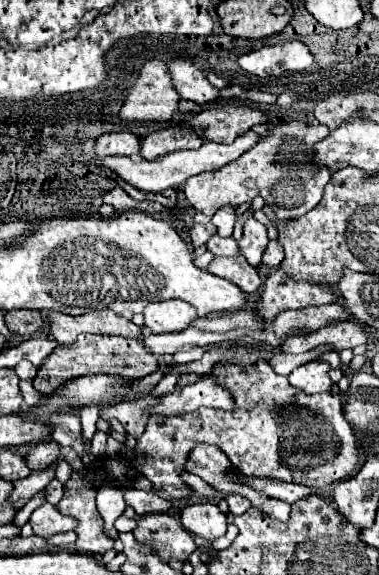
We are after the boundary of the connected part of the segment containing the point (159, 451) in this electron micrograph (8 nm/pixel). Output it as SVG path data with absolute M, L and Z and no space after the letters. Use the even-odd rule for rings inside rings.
M239 356L239 358L227 358L217 364L213 370L215 374L223 376L223 384L231 388L231 394L235 396L235 408L233 410L215 410L215 408L199 408L189 414L179 416L149 416L145 432L137 438L135 454L143 452L147 458L147 464L143 464L141 472L153 482L155 488L163 488L169 492L171 500L177 498L189 498L189 486L179 478L179 472L183 470L183 464L187 460L189 450L197 442L215 444L219 446L233 466L243 466L243 474L247 476L265 476L265 478L279 478L295 484L303 484L309 488L323 488L333 482L339 482L355 470L359 462L359 444L355 434L351 432L351 426L347 420L343 420L341 414L341 396L333 396L331 392L319 394L319 396L307 396L299 392L297 388L291 388L287 382L287 376L279 376L273 372L267 360L257 356Z

